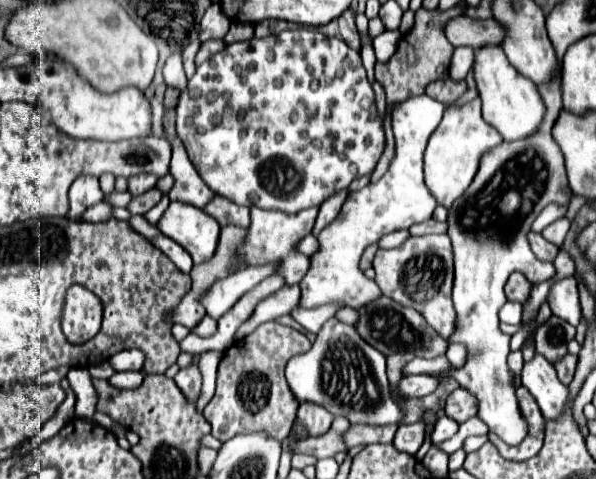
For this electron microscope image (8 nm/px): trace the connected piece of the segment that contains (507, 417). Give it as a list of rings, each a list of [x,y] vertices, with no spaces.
[[[551,81],[539,87],[541,97],[547,105],[547,113],[541,129],[527,141],[501,143],[481,159],[481,169],[477,171],[469,189],[451,205],[447,215],[447,235],[453,243],[455,253],[455,281],[453,281],[453,307],[457,313],[455,333],[447,339],[449,343],[463,343],[467,347],[467,363],[461,369],[453,369],[449,359],[413,359],[403,369],[405,375],[415,373],[449,373],[459,381],[461,387],[471,391],[479,399],[479,417],[495,431],[505,443],[517,445],[527,435],[527,425],[519,413],[515,399],[515,387],[511,385],[511,371],[507,367],[509,339],[499,329],[497,311],[505,303],[503,287],[507,277],[513,271],[529,275],[533,285],[555,275],[551,263],[539,261],[527,241],[527,233],[539,211],[555,201],[569,203],[569,193],[565,191],[567,175],[563,165],[563,153],[551,137],[551,127],[559,117],[561,105],[561,87],[559,81]]]

